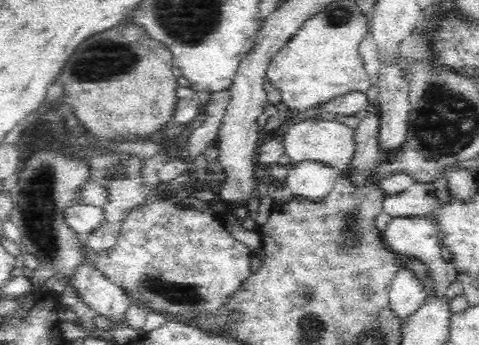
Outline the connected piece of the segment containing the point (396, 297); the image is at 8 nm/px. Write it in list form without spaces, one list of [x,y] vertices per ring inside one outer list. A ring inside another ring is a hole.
[[[400,267],[389,293],[389,308],[395,318],[405,321],[413,316],[427,298],[422,282],[405,267]]]

